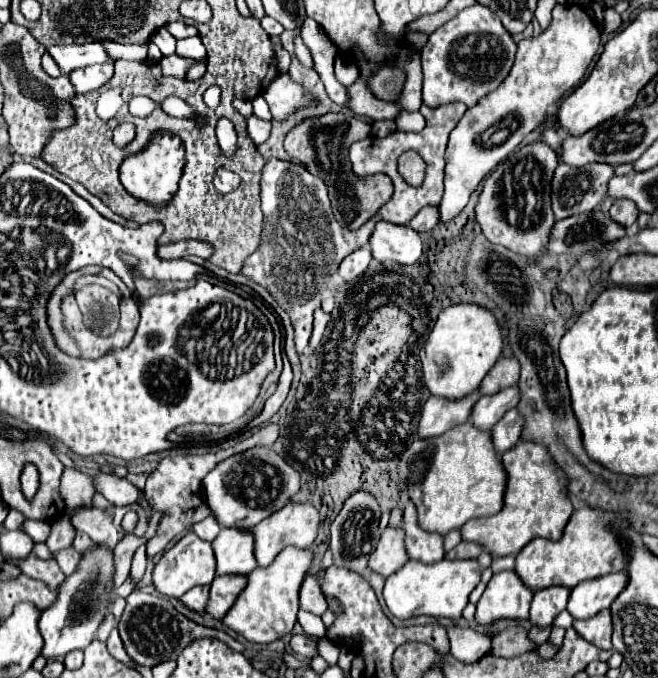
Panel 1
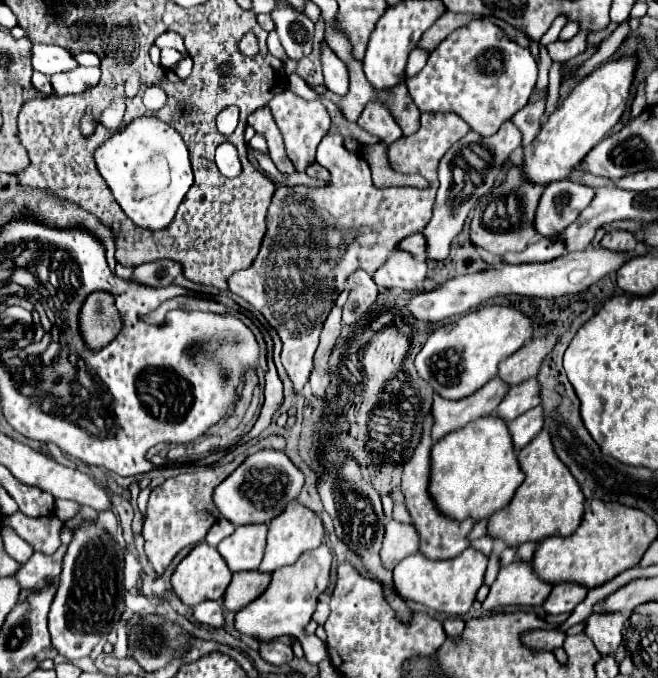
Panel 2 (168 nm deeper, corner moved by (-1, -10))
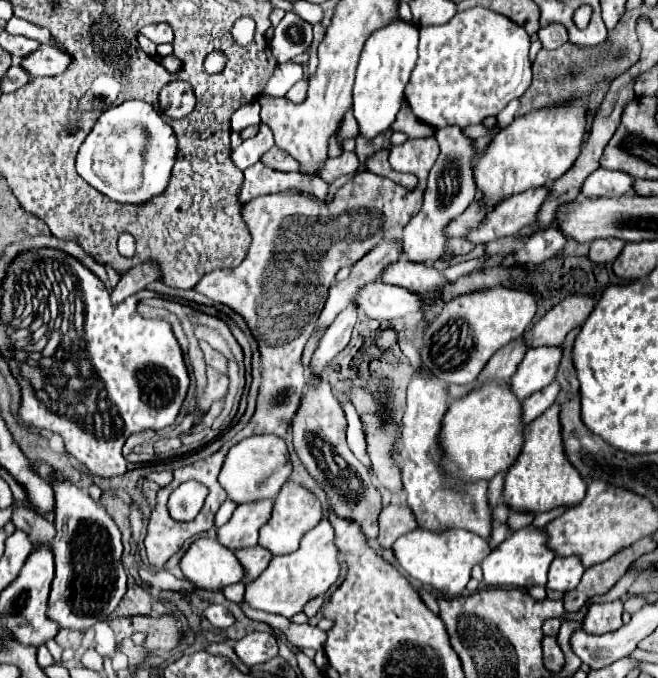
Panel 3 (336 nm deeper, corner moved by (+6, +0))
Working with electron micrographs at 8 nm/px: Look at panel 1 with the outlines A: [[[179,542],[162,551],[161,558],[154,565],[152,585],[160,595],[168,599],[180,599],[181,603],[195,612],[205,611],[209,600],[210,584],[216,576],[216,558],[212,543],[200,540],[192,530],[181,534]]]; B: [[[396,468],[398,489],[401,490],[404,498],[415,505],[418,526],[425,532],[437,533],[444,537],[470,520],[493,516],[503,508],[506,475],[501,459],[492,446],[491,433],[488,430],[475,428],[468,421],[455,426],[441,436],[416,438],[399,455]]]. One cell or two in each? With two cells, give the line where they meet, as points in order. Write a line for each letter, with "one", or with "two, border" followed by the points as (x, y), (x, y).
A: two, border (209, 585), (197, 584), (186, 591), (180, 599)
B: one

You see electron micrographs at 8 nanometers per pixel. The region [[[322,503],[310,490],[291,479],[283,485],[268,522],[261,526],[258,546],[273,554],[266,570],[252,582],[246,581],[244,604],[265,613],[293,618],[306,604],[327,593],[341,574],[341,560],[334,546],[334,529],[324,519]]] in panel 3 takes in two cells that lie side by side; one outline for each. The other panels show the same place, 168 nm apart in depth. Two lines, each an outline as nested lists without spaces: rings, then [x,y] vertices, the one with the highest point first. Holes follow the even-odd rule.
[[[291,479],[283,485],[277,497],[274,498],[274,506],[268,522],[261,526],[258,534],[258,546],[269,550],[273,555],[290,554],[298,550],[301,538],[305,533],[324,520],[322,503],[310,490]]]
[[[327,519],[309,530],[301,538],[298,550],[284,555],[273,555],[266,570],[252,582],[246,581],[244,604],[265,613],[293,618],[306,604],[327,593],[341,574],[341,560],[334,546],[334,529]]]

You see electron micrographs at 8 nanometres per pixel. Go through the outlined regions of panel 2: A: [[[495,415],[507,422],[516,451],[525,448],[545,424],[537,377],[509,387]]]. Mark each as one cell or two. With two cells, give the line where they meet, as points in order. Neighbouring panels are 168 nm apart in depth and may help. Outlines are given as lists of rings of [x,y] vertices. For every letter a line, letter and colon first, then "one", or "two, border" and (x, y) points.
A: two, border (540, 405), (527, 409), (507, 423)

